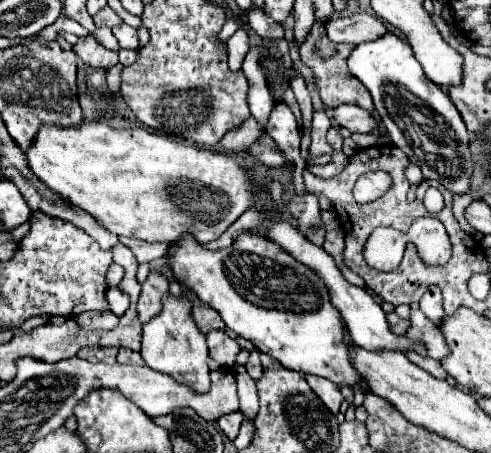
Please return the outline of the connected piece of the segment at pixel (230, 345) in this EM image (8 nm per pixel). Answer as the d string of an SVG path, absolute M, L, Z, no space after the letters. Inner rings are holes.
M216 329L208 333L208 347L210 347L210 357L218 361L222 367L232 367L236 363L238 353L242 351L234 339L230 339L224 331Z

